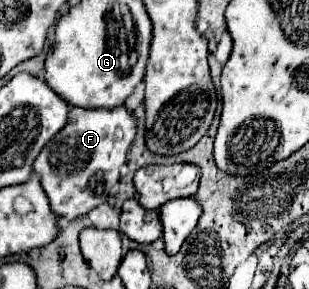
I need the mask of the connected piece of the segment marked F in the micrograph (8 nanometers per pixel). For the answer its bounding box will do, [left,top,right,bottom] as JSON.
[34,107,136,219]

